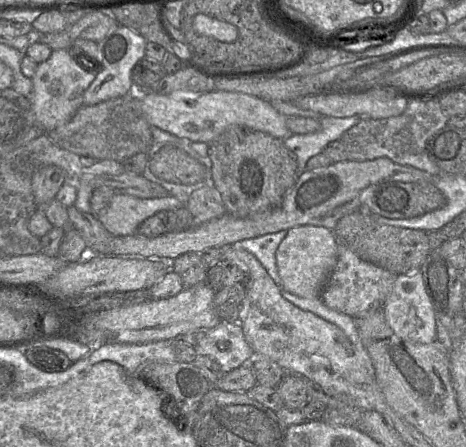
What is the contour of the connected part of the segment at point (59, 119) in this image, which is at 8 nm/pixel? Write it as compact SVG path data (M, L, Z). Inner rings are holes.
M70 49L52 50L50 57L39 64L31 77L32 93L29 101L32 106L35 124L46 133L68 122L83 106L83 95L96 77L96 73L81 68L74 60Z

